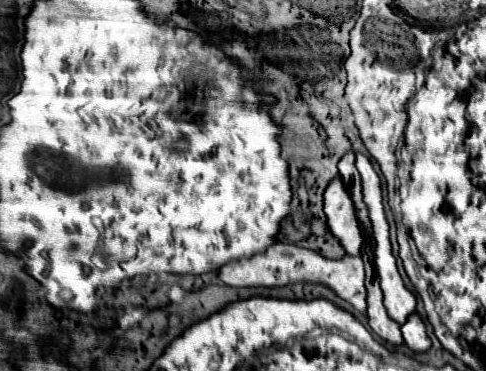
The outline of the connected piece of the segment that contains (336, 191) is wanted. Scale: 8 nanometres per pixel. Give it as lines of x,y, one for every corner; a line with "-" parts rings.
335,177
329,183
329,187
325,189
325,215
327,215
329,231
343,245
345,253
351,257
361,255
363,233
359,227
359,219
357,219
353,201
351,201
341,177

